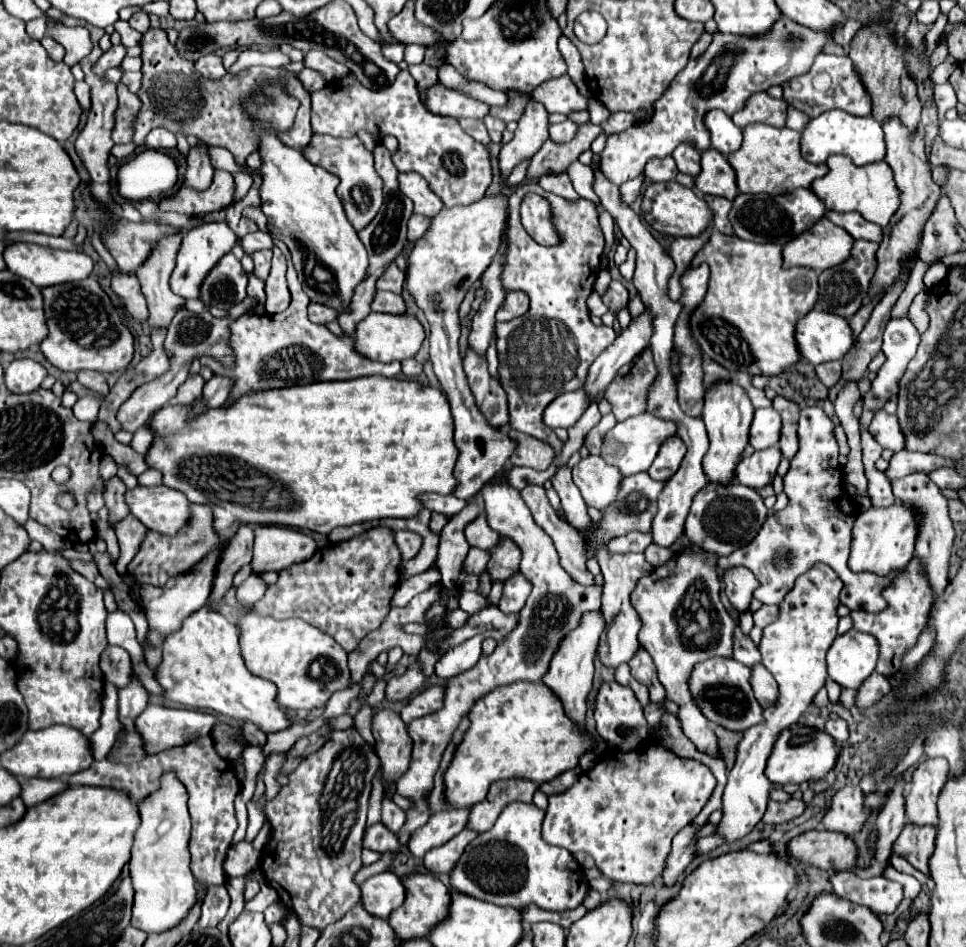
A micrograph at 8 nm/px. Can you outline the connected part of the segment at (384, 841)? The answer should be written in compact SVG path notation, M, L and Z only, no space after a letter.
M376 822L376 824L372 824L366 830L366 834L364 834L364 848L376 850L380 854L384 854L386 850L394 850L394 852L400 850L400 854L410 854L408 846L398 840L398 834L390 832L382 822Z

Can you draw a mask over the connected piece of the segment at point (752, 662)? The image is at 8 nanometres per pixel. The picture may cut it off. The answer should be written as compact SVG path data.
M736 628L736 640L734 640L734 658L746 666L756 666L760 664L760 650L756 644Z

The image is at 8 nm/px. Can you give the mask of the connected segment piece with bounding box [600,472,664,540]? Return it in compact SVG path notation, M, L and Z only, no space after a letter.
M648 472L626 476L612 512L604 512L604 520L600 522L604 540L628 534L632 530L648 532L656 516L658 494L662 490L664 484L652 480Z

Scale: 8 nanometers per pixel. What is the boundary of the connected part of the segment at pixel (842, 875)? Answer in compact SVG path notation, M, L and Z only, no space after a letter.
M842 870L832 874L830 884L834 894L838 894L840 898L864 904L876 914L892 914L904 898L902 884L892 882L884 876L860 878L854 874L854 870Z

